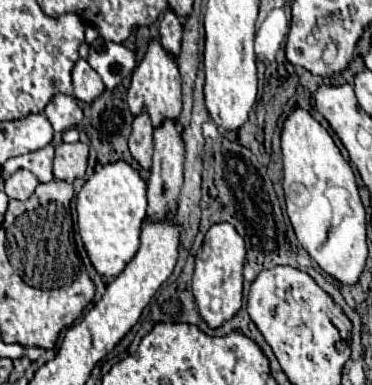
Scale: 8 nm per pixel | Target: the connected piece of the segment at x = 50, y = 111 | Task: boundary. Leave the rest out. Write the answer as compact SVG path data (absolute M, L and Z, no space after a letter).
M56 94L44 108L44 114L46 118L50 120L52 128L62 134L64 130L68 128L74 128L82 122L82 110L80 106L76 104L76 100L72 96L66 96L66 94Z

